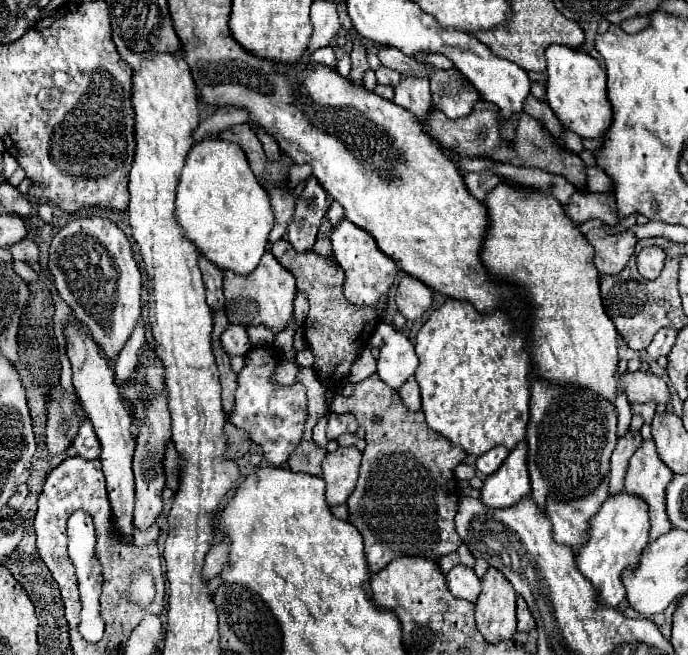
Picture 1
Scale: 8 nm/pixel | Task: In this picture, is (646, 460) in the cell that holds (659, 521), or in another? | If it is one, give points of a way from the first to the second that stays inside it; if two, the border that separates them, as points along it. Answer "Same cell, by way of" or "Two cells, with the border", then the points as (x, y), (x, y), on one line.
Same cell, by way of (647, 490)

